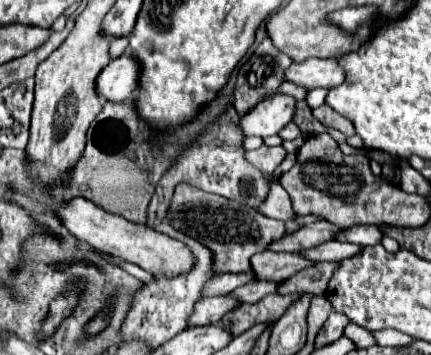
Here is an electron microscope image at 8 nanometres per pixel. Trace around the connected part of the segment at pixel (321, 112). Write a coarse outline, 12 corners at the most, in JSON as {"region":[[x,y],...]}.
{"region":[[326,104],[314,108],[312,114],[324,126],[354,136],[352,122],[334,112]]}

